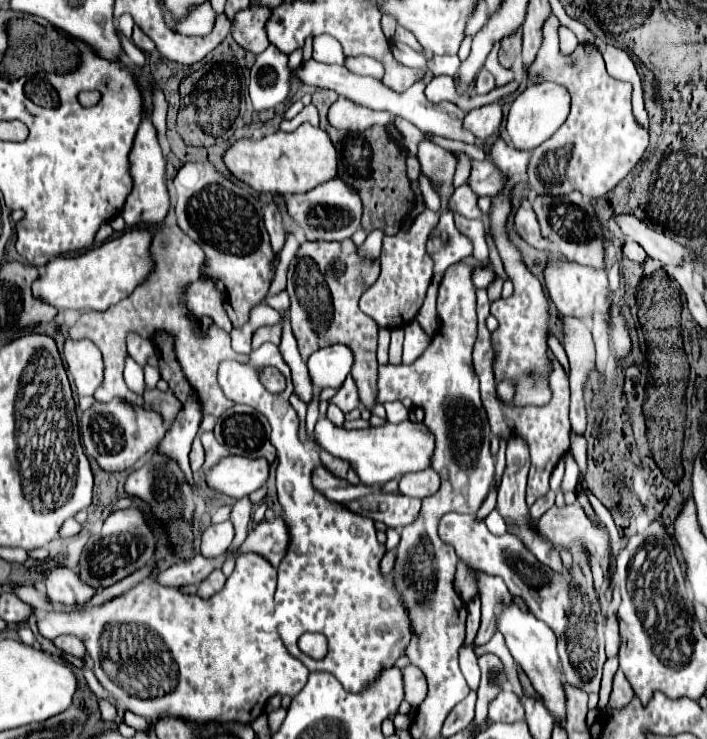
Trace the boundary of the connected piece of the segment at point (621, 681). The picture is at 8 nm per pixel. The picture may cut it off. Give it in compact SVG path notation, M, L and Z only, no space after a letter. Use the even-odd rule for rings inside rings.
M619 670L615 674L615 680L613 680L613 692L611 692L611 698L609 698L609 710L625 708L631 700L633 700L633 690L631 690L627 678L623 676L623 672Z

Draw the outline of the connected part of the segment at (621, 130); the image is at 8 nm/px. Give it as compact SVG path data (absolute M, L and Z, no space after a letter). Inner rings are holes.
M551 16L543 26L543 46L531 66L531 74L565 86L571 94L571 114L563 126L533 150L527 182L531 194L569 194L579 190L583 196L601 198L613 190L641 162L649 134L641 130L631 114L633 86L607 74L597 46L579 44L569 56L559 54L557 18Z

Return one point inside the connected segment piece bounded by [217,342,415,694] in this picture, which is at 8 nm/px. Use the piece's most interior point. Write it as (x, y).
(329, 581)

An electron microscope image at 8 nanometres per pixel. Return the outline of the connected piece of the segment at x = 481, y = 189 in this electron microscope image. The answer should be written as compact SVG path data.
M473 160L473 170L469 178L469 186L479 194L479 196L495 196L503 192L505 186L503 172L497 170L497 166L491 160L477 162Z

